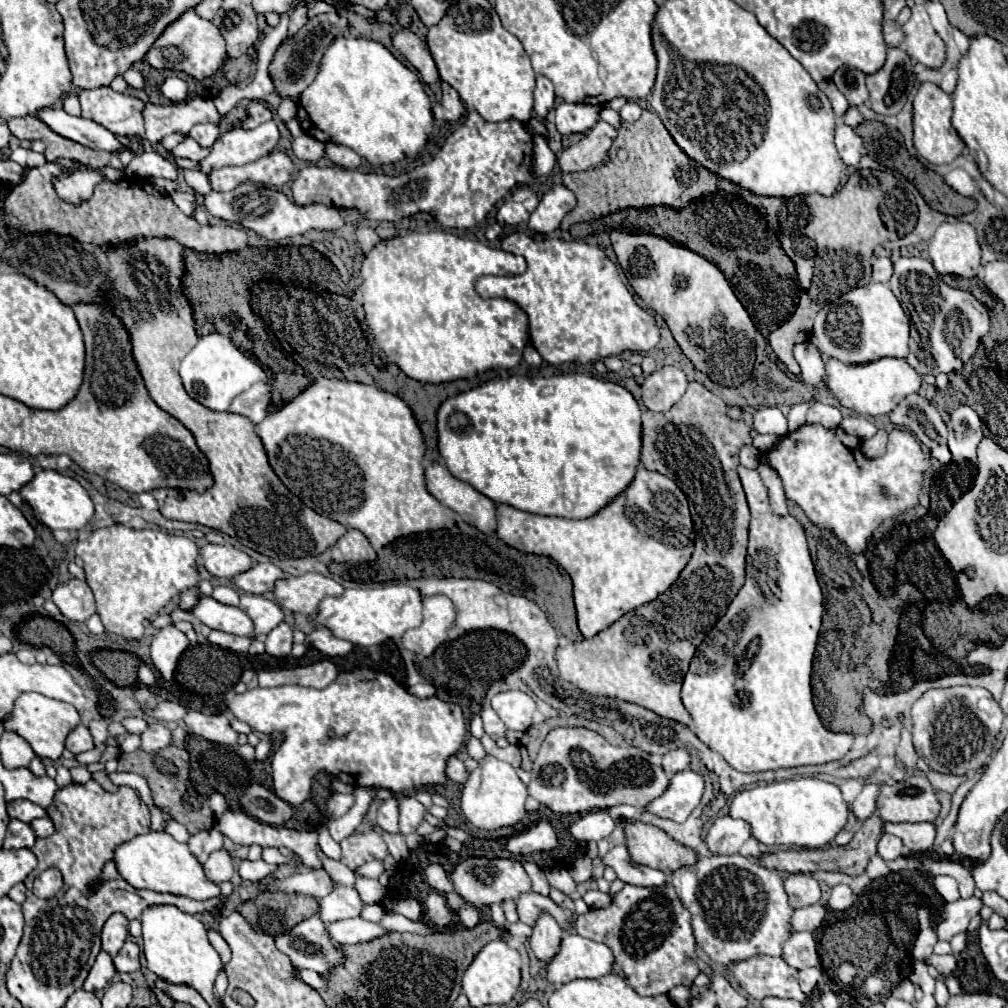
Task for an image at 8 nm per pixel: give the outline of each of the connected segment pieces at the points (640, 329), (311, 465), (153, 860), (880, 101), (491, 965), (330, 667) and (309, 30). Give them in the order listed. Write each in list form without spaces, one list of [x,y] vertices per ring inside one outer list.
[[[514,232],[514,234],[508,234],[506,238],[502,238],[502,250],[504,252],[510,252],[510,254],[520,254],[526,258],[526,272],[520,274],[520,276],[502,276],[502,278],[494,278],[494,276],[488,276],[488,278],[478,278],[476,280],[476,292],[482,296],[482,298],[506,298],[506,300],[512,300],[514,304],[518,304],[526,314],[528,314],[528,322],[530,322],[530,342],[532,346],[540,352],[540,356],[550,362],[550,364],[562,364],[562,362],[580,362],[580,364],[586,364],[586,362],[596,362],[596,360],[602,360],[606,356],[618,356],[626,350],[632,350],[632,352],[648,352],[652,350],[658,340],[660,340],[660,332],[658,332],[658,326],[654,322],[654,316],[648,314],[646,310],[642,310],[636,302],[634,302],[634,296],[628,292],[628,288],[624,286],[620,274],[618,274],[618,268],[610,262],[610,258],[604,254],[604,250],[600,250],[598,246],[592,246],[592,244],[586,244],[582,240],[572,240],[572,242],[566,242],[566,240],[560,240],[560,238],[546,238],[546,240],[532,240],[530,236],[522,234],[522,232]]]
[[[316,378],[316,382],[306,388],[304,392],[300,392],[292,402],[284,404],[280,410],[272,412],[268,418],[264,418],[258,426],[256,426],[256,432],[258,436],[262,438],[264,442],[264,448],[268,452],[268,460],[270,460],[270,466],[274,468],[276,476],[286,484],[286,488],[296,494],[306,506],[310,506],[314,512],[330,518],[330,520],[336,520],[348,528],[356,528],[360,530],[368,540],[370,544],[374,546],[374,550],[382,550],[386,544],[394,542],[396,538],[402,538],[402,536],[410,536],[410,534],[422,534],[422,532],[432,532],[432,530],[442,530],[442,528],[452,528],[456,524],[456,512],[442,506],[428,490],[426,490],[426,480],[424,480],[424,466],[422,466],[422,460],[424,460],[424,454],[426,454],[426,444],[424,444],[424,438],[422,438],[422,432],[416,424],[416,418],[412,414],[412,410],[408,408],[408,404],[404,400],[400,400],[398,396],[394,394],[388,394],[384,390],[378,390],[376,386],[366,386],[366,384],[360,384],[360,382],[346,382],[346,380],[328,380],[328,378]]]
[[[150,830],[148,834],[134,836],[132,840],[122,842],[114,848],[114,862],[120,876],[138,890],[146,888],[154,892],[170,892],[192,900],[208,900],[220,894],[220,888],[204,876],[204,870],[188,850],[188,844],[176,842],[164,830]]]
[[[888,48],[886,64],[876,72],[866,76],[866,86],[870,92],[870,110],[876,114],[898,114],[908,100],[906,86],[912,82],[912,60],[900,48]]]
[[[504,940],[488,942],[470,962],[468,970],[462,978],[462,988],[472,1006],[484,1004],[506,1004],[512,1000],[516,988],[520,984],[520,954],[510,948]]]
[[[322,660],[310,666],[298,666],[298,668],[282,668],[282,670],[268,670],[258,672],[260,686],[284,686],[284,684],[296,684],[296,686],[310,686],[316,690],[326,688],[332,684],[338,676],[338,668],[330,660]]]
[[[332,10],[332,12],[326,12],[326,14],[318,14],[314,18],[308,18],[306,24],[290,40],[282,40],[280,46],[276,48],[274,56],[272,56],[270,66],[268,66],[268,74],[270,74],[270,80],[274,84],[276,96],[290,98],[290,100],[294,100],[298,104],[300,94],[316,78],[318,66],[320,66],[320,60],[322,60],[326,48],[338,36],[342,36],[344,30],[348,30],[348,28],[350,28],[350,20],[346,16],[340,16],[336,10]]]

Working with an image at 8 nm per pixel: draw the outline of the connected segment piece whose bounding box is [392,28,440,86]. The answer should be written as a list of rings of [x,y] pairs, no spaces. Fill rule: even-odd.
[[[410,28],[396,30],[394,36],[392,36],[392,46],[420,72],[422,80],[428,86],[434,84],[440,78],[436,62],[430,56],[430,50],[426,48],[426,44]]]

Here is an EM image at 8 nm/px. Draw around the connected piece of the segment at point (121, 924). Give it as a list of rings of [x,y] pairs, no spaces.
[[[112,914],[102,930],[102,950],[108,952],[110,956],[116,956],[126,938],[128,938],[128,920],[122,914]]]

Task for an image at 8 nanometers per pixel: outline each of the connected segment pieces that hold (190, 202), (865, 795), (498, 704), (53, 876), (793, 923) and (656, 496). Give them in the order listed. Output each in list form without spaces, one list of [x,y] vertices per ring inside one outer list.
[[[172,192],[170,194],[174,204],[186,214],[186,216],[194,216],[196,210],[196,194],[194,192]]]
[[[866,784],[864,790],[858,794],[858,798],[852,802],[852,814],[856,816],[858,822],[864,822],[866,818],[870,818],[876,810],[876,792],[878,792],[878,784]]]
[[[500,692],[492,698],[492,708],[500,716],[500,720],[506,724],[508,730],[528,730],[532,726],[532,714],[536,710],[536,702],[520,692]]]
[[[48,868],[48,870],[44,870],[44,872],[34,880],[32,892],[34,892],[38,898],[52,898],[60,888],[62,888],[60,870],[58,870],[58,868]]]
[[[812,904],[808,908],[796,909],[790,918],[790,930],[792,932],[814,932],[822,925],[827,914],[827,910],[820,904]]]
[[[644,466],[638,468],[634,482],[604,510],[586,520],[566,520],[558,516],[540,516],[516,510],[508,504],[498,504],[498,538],[508,546],[526,554],[548,556],[556,560],[572,578],[574,602],[578,612],[578,626],[584,638],[592,638],[620,620],[626,612],[632,612],[660,594],[664,594],[686,568],[694,552],[694,524],[688,510],[684,492],[666,476],[650,472]]]

